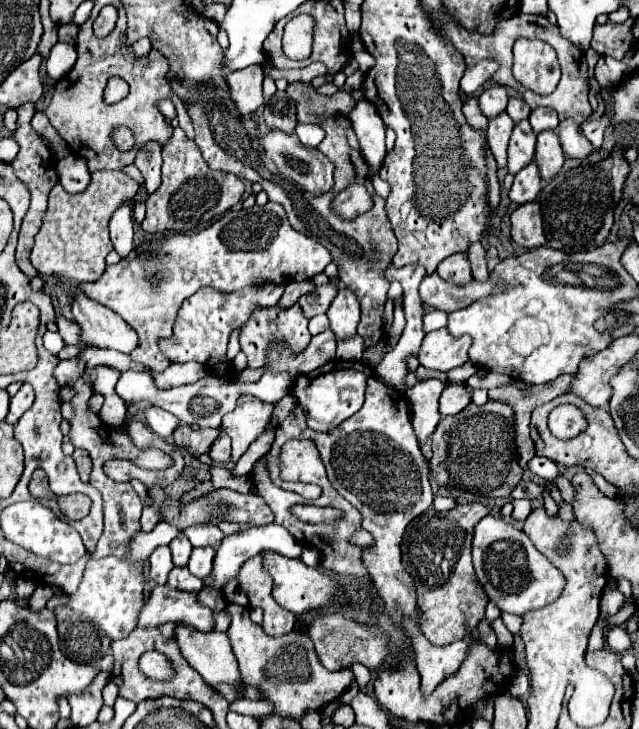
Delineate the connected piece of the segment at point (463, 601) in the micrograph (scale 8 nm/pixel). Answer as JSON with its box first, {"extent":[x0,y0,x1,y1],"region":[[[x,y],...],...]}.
{"extent":[402,503,490,645],"region":[[[458,503],[450,511],[428,509],[416,517],[404,533],[402,563],[416,583],[418,607],[424,613],[420,629],[434,645],[464,639],[464,635],[474,631],[484,619],[488,597],[474,575],[470,549],[474,525],[486,515],[490,515],[490,509],[482,503]]]}

